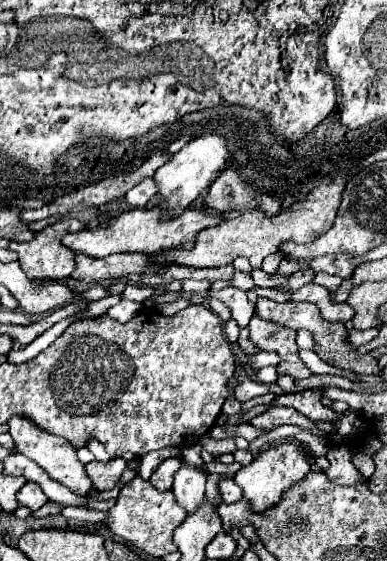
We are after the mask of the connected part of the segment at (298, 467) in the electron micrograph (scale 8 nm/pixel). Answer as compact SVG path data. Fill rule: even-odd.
M282 442L278 446L272 446L260 454L254 456L254 460L248 464L248 466L242 466L236 474L234 474L234 482L242 488L244 492L244 498L252 502L252 508L256 512L262 512L274 504L280 502L280 494L292 486L294 482L302 480L306 476L306 472L310 470L310 464L308 464L308 458L306 458L306 452L300 444L296 442Z

